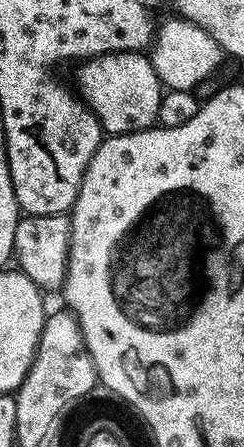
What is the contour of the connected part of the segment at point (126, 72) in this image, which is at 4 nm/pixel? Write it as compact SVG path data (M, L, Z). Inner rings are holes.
M116 51L86 60L78 66L81 68L77 71L76 90L84 99L85 104L95 113L95 117L101 123L102 132L106 136L145 131L158 122L157 114L161 111L163 79L162 76L161 79L157 76L157 71L153 68L153 63L147 56L148 54L139 51Z

